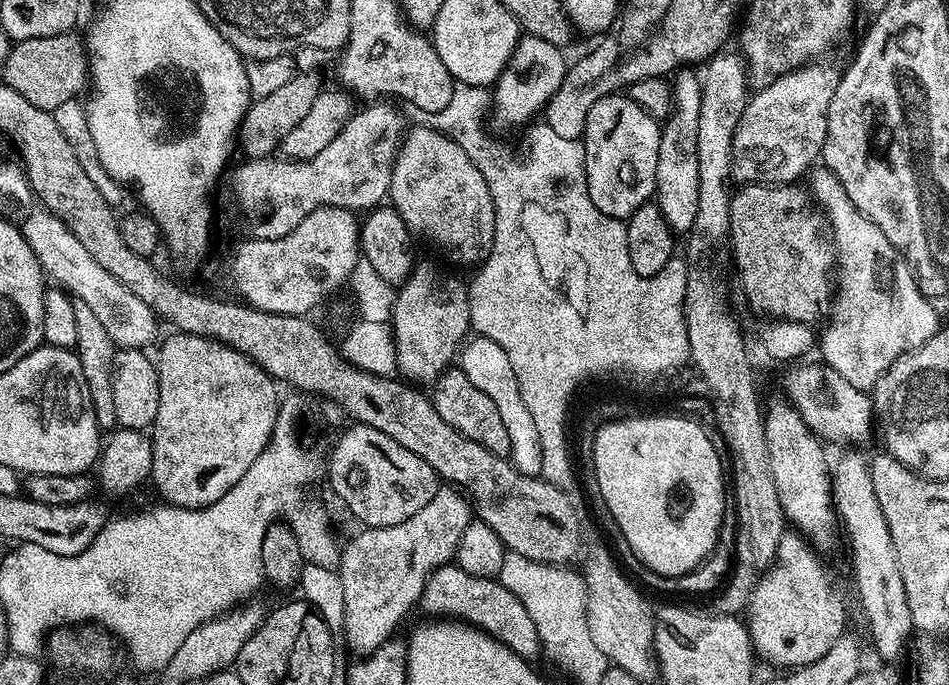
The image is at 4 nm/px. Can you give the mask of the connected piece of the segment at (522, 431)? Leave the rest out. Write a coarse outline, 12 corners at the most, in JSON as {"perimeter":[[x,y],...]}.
{"perimeter":[[471,337],[458,366],[497,407],[512,464],[540,476],[540,424],[505,350]]}

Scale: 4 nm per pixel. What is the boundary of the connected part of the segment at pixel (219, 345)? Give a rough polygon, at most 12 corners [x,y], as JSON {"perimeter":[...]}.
{"perimeter":[[232,345],[156,354],[151,479],[205,508],[254,466],[278,384]]}

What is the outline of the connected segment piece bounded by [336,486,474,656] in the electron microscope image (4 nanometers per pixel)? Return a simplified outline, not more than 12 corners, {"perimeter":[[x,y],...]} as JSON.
{"perimeter":[[442,486],[398,526],[361,529],[336,569],[342,636],[393,637],[474,518]]}

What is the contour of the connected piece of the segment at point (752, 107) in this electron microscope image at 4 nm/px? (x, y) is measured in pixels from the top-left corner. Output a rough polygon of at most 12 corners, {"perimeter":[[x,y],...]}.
{"perimeter":[[816,58],[750,97],[736,175],[795,183],[823,155],[843,65]]}

